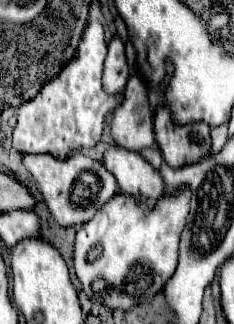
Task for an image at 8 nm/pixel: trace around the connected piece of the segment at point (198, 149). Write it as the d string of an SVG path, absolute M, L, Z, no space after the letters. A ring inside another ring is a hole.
M164 103L156 109L154 131L164 161L174 169L196 163L210 153L210 127L204 123L172 123L172 111L168 113L168 105L164 107Z

